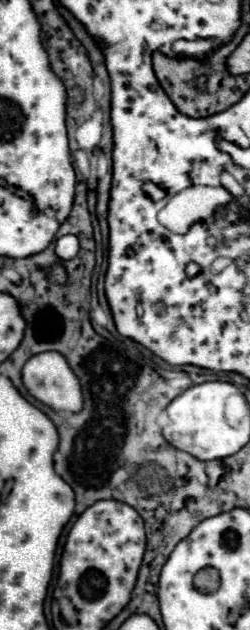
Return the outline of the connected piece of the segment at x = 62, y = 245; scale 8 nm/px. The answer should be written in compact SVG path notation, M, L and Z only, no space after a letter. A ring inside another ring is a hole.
M61 236L55 242L55 254L59 260L71 260L79 252L79 242L75 236Z

